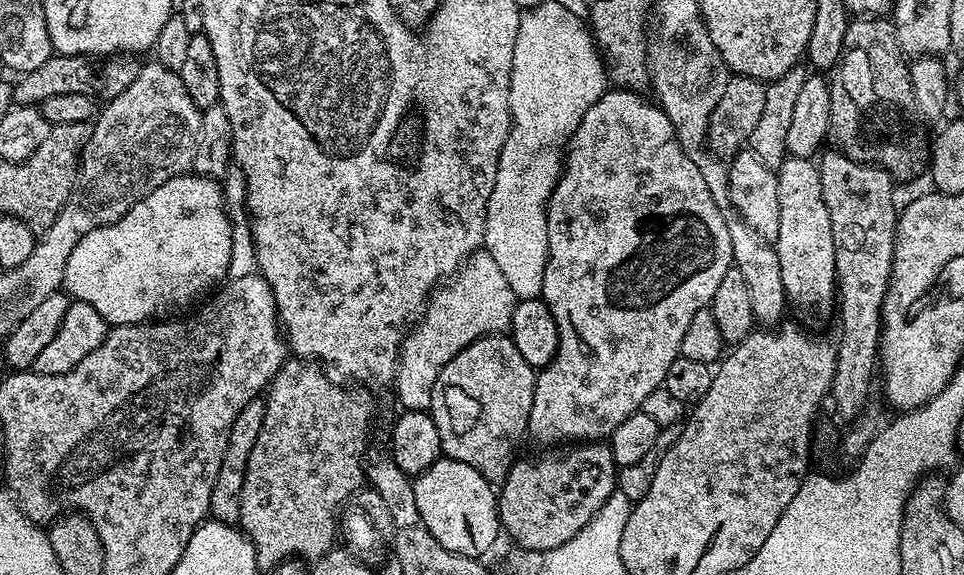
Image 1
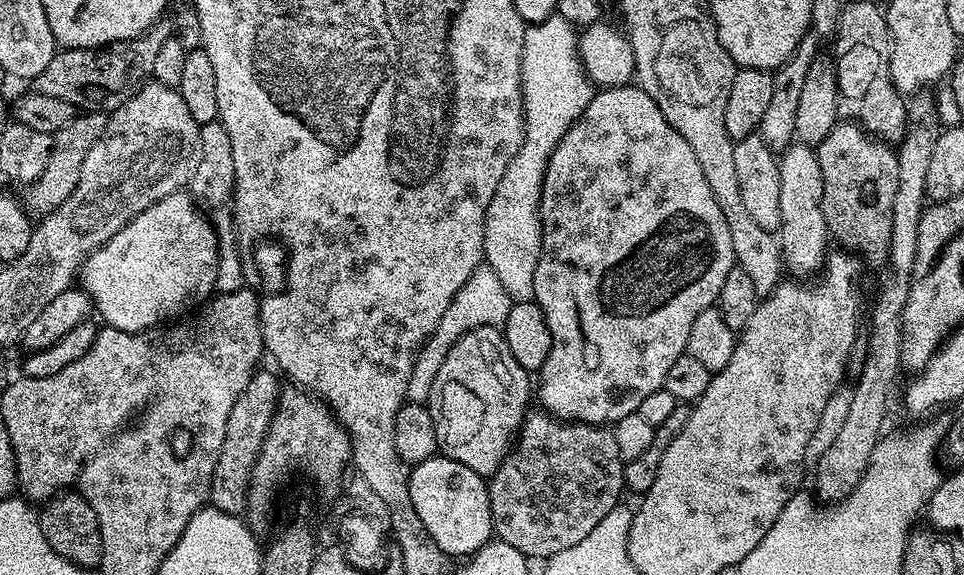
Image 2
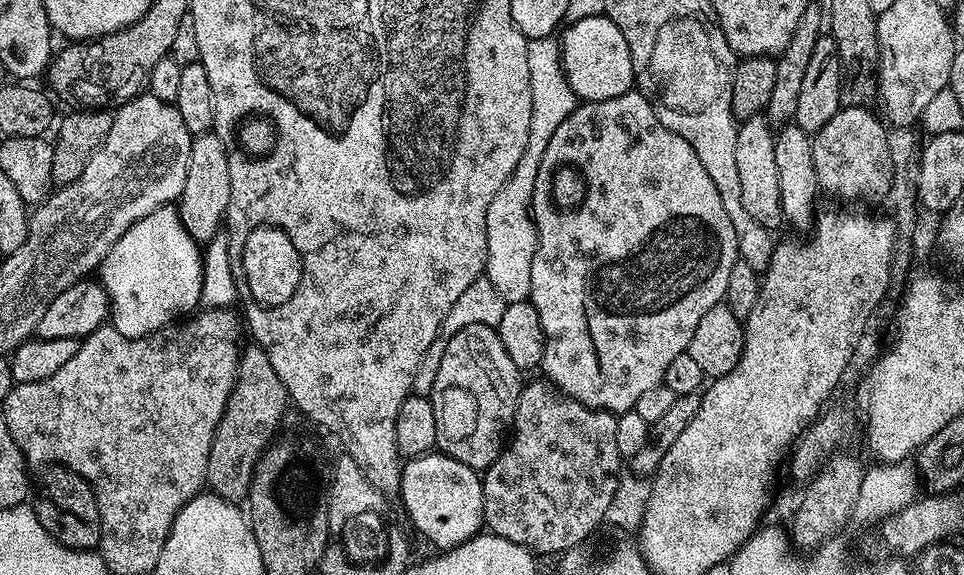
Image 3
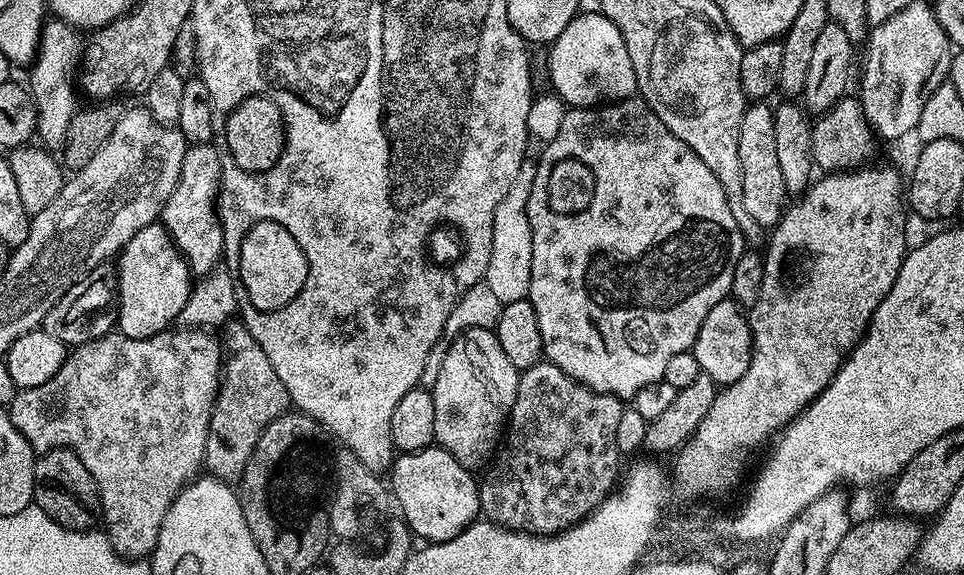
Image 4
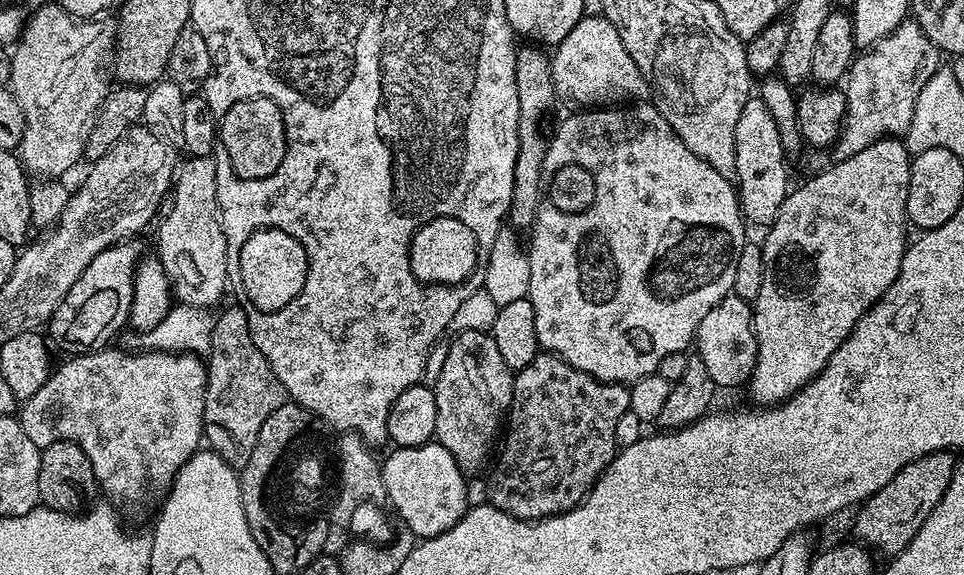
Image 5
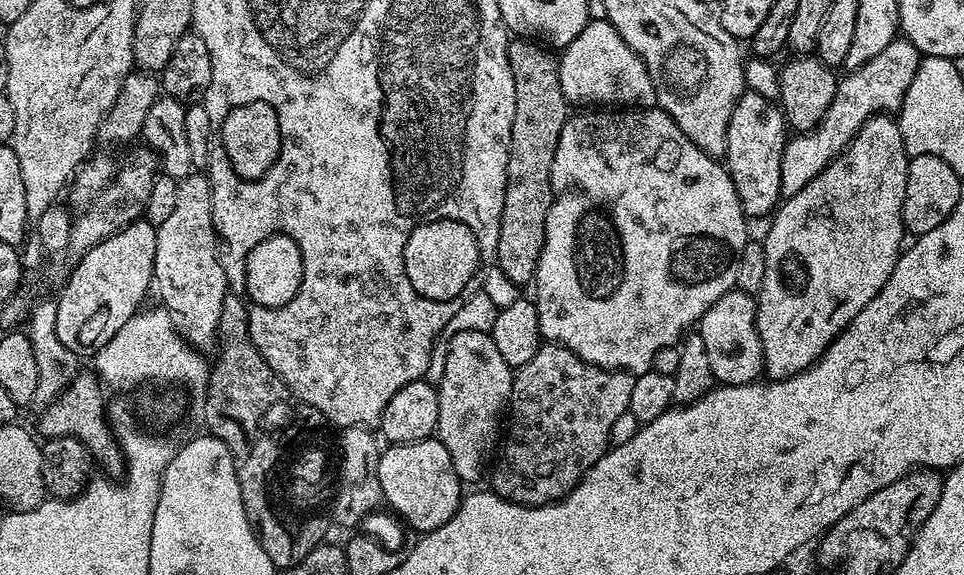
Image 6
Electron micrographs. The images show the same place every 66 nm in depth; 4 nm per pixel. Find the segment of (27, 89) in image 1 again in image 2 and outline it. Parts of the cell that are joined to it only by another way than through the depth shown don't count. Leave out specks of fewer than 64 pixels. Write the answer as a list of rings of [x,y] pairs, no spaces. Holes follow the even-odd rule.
[[[161,18],[144,35],[135,36],[133,40],[106,44],[102,48],[61,47],[47,63],[46,70],[34,79],[34,91],[47,97],[62,98],[78,110],[110,114],[151,77],[158,49],[162,42],[173,39],[173,36],[173,21]]]

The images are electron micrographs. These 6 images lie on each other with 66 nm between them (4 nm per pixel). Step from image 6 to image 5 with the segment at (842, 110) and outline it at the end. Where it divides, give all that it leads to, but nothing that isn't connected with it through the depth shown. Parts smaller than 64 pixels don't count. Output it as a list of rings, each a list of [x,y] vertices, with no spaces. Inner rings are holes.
[[[912,18],[903,20],[893,32],[886,34],[886,38],[882,38],[871,48],[861,51],[853,59],[852,67],[846,73],[846,83],[842,88],[846,98],[844,126],[840,129],[840,135],[837,136],[835,144],[831,145],[831,159],[845,160],[858,154],[858,150],[870,146],[876,140],[903,137],[910,126],[910,118],[914,116],[914,102],[918,102],[920,88],[926,86],[926,82],[930,82],[933,74],[942,67],[940,59],[942,59],[940,49],[934,42],[930,42],[930,38],[926,38],[926,34]]]

